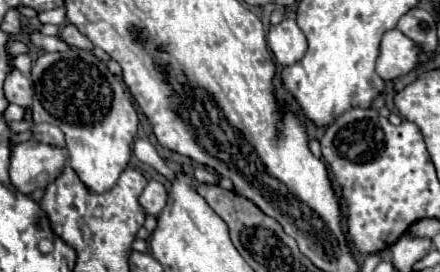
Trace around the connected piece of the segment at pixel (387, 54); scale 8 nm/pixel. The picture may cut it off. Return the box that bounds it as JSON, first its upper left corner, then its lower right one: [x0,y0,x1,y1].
[376,28,422,82]

